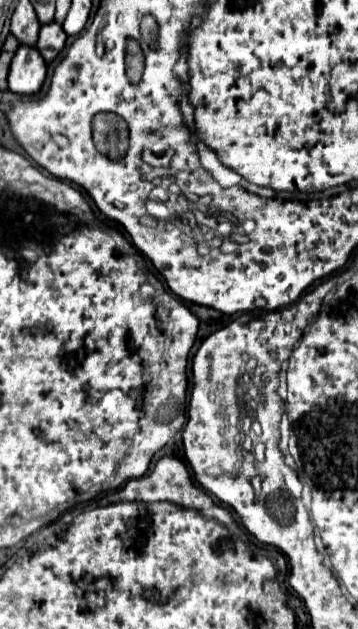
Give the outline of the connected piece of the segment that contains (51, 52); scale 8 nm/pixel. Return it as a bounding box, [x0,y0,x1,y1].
[36,21,66,61]

